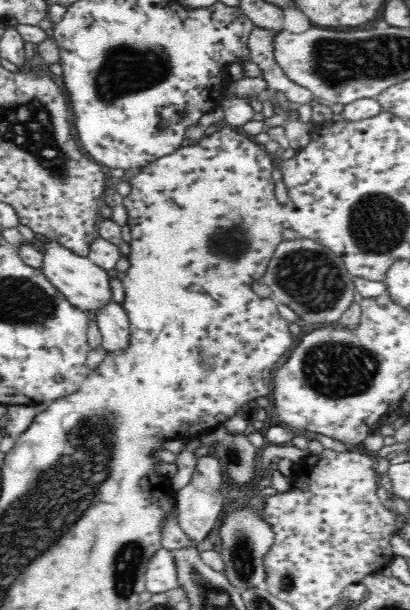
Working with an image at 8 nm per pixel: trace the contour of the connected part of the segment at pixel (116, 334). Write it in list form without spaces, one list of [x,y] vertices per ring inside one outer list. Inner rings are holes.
[[[110,298],[93,312],[93,316],[102,335],[101,347],[106,352],[127,345],[129,320],[124,308],[118,302]]]

